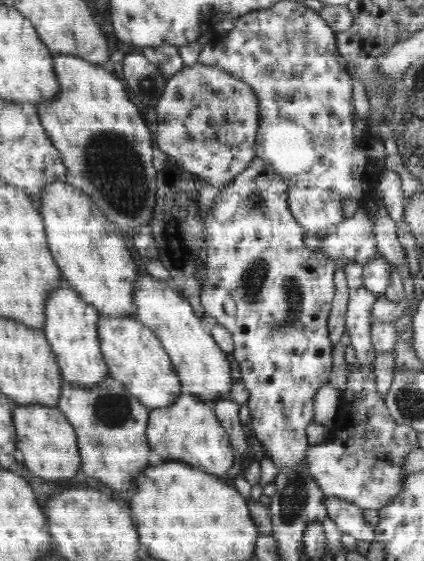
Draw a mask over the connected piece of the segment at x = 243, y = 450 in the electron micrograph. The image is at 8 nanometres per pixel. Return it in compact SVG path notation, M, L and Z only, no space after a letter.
M220 397L214 403L214 411L217 419L220 420L220 424L224 427L228 438L230 439L231 445L237 450L242 457L248 456L248 443L246 436L244 435L243 425L240 423L238 417L240 405L230 399L230 397Z

